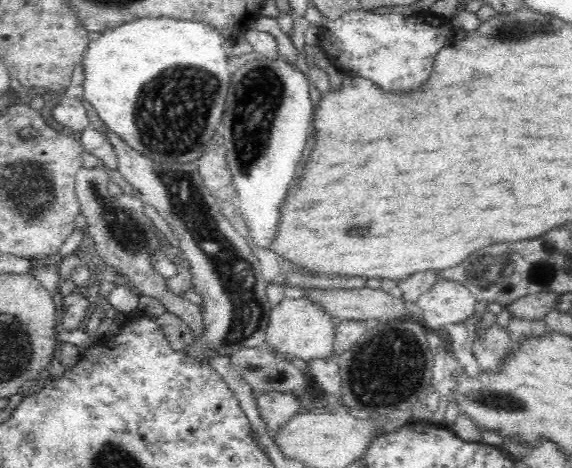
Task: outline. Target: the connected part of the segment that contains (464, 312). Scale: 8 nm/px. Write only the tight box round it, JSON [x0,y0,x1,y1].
[414,278,477,329]

